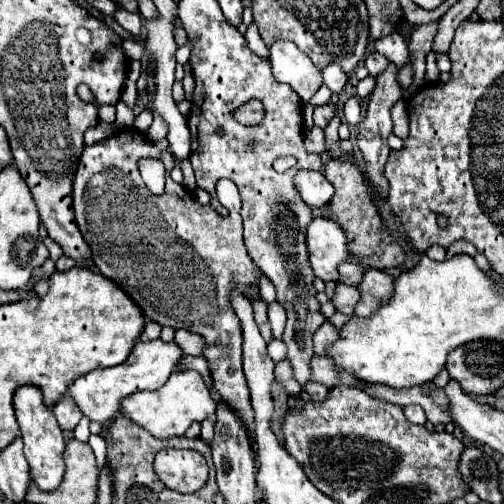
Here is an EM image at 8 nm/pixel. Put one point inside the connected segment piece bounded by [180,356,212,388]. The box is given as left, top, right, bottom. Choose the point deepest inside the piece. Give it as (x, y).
(199, 363)

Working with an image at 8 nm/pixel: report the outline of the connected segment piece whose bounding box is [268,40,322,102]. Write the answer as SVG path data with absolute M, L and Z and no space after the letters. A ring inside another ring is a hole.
M276 40L268 50L274 78L278 82L290 84L302 98L302 102L308 102L322 86L320 70L312 64L312 60L304 52L300 52L288 40Z

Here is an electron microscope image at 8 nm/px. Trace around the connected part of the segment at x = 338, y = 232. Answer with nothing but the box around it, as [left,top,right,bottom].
[306,216,348,282]

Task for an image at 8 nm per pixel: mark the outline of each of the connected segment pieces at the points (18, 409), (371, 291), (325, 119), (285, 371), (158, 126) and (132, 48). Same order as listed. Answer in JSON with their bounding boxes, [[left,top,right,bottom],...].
[[14,384,64,490],[354,268,394,316],[314,104,334,128],[276,362,302,394],[148,114,166,142],[122,39,144,60]]

